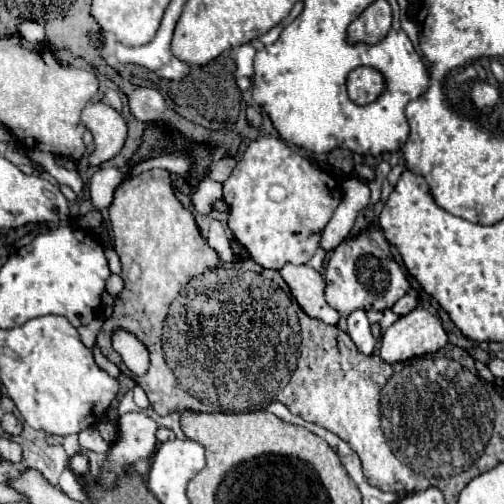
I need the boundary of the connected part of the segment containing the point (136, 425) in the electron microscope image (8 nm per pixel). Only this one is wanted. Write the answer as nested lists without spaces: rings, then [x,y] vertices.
[[[126,413],[118,421],[118,441],[108,451],[106,467],[102,469],[100,483],[112,487],[126,465],[138,459],[150,459],[156,449],[156,429],[158,425],[144,413]]]

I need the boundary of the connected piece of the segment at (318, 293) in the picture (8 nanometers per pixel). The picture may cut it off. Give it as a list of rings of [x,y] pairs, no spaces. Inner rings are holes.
[[[286,263],[280,269],[282,279],[286,281],[286,285],[290,287],[292,297],[298,301],[298,305],[304,309],[306,315],[320,319],[324,323],[336,325],[340,315],[336,309],[332,309],[326,303],[324,297],[324,289],[326,289],[326,281],[322,277],[322,273],[318,273],[316,269],[308,267],[308,265],[292,265]]]

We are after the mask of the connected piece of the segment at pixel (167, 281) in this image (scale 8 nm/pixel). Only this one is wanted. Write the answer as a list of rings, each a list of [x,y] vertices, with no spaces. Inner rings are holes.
[[[164,169],[144,171],[116,189],[110,205],[110,225],[114,233],[114,249],[122,263],[124,289],[114,301],[114,313],[104,321],[96,337],[98,349],[102,351],[110,347],[110,337],[116,327],[128,329],[150,349],[150,369],[146,375],[134,377],[134,381],[146,391],[154,411],[158,415],[170,415],[176,409],[210,411],[204,409],[198,399],[182,391],[174,375],[170,375],[170,369],[162,359],[162,323],[180,289],[192,278],[214,269],[220,263],[218,255],[202,239],[194,215],[176,199],[170,175]],[[178,401],[182,401],[182,405],[176,405]]]

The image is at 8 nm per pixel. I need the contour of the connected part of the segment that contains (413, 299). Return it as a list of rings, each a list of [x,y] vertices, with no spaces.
[[[406,293],[394,307],[392,307],[392,311],[394,313],[398,313],[398,315],[408,315],[412,309],[416,309],[418,307],[418,297],[416,297],[416,293]]]

